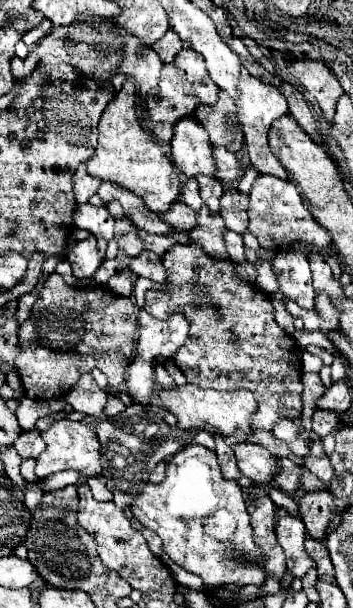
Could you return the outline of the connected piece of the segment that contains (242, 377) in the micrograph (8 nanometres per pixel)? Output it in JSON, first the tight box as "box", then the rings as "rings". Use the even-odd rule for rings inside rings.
{"box":[145,242,303,430],"rings":[[[199,242],[191,244],[177,244],[163,256],[167,268],[167,282],[169,290],[149,290],[145,294],[145,310],[155,318],[167,318],[169,312],[181,310],[189,318],[189,336],[185,344],[173,356],[175,364],[185,372],[189,384],[199,388],[213,388],[221,392],[237,392],[237,390],[251,390],[259,402],[259,410],[253,418],[253,428],[271,430],[279,416],[295,418],[301,414],[301,366],[299,358],[303,348],[297,346],[291,334],[281,330],[273,320],[273,304],[269,296],[253,286],[241,286],[233,274],[233,262],[221,262],[209,258]]]}

